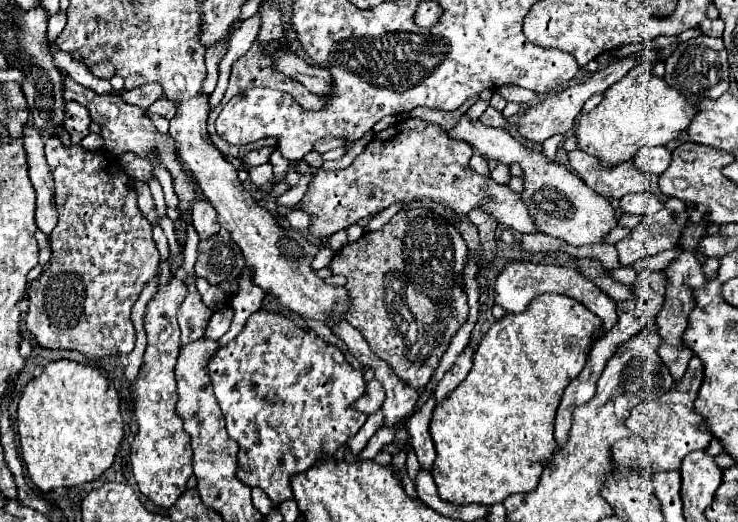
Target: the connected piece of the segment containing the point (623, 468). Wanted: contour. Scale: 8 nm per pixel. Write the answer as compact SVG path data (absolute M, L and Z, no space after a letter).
M697 356L691 358L689 368L681 382L653 402L639 402L631 408L631 416L625 420L625 426L631 430L629 438L621 438L613 444L613 462L615 470L621 474L627 472L671 472L679 470L683 458L693 452L709 446L713 434L705 428L705 418L693 410L693 400L697 398L697 384L703 380L703 364Z

